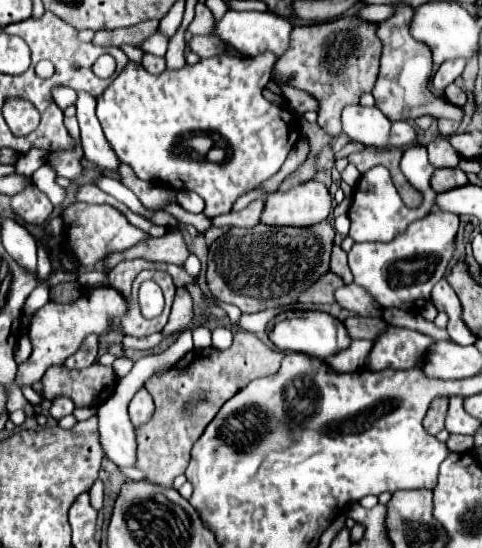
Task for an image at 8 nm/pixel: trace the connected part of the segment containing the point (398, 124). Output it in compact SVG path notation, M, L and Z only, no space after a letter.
M395 121L393 127L391 127L391 139L389 139L389 145L391 147L399 147L399 149L405 149L413 143L417 143L419 135L417 135L417 129L407 123L407 121Z

